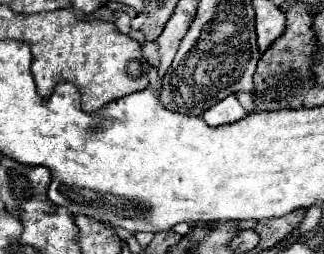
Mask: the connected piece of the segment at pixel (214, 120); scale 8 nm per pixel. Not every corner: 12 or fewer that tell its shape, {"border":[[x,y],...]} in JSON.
{"border":[[229,95],[203,113],[209,127],[243,119],[247,111]]}

